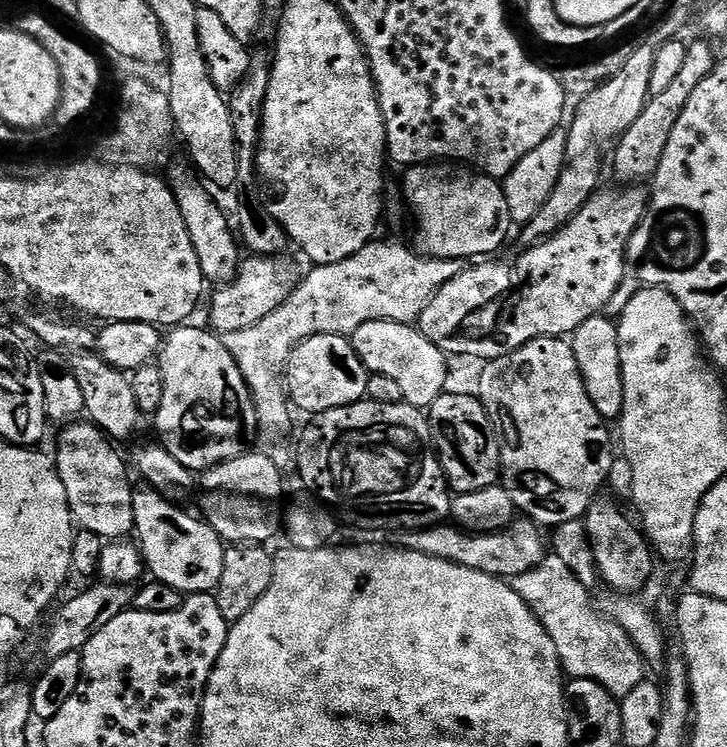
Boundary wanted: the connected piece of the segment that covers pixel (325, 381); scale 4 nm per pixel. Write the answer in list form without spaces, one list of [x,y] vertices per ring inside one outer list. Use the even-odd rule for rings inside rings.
[[[318,334],[301,342],[292,352],[286,369],[288,399],[307,414],[319,414],[357,404],[368,394],[368,367],[358,358],[351,339],[334,334]]]

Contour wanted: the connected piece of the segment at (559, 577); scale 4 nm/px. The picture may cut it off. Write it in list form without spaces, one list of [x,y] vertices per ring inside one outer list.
[[[545,555],[538,566],[516,575],[510,583],[550,634],[558,651],[561,671],[569,679],[596,681],[621,700],[646,678],[646,665],[632,639],[597,610],[590,598],[591,591],[578,581],[562,558]]]

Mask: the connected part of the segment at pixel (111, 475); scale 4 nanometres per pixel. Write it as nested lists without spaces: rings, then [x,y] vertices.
[[[73,422],[63,429],[60,441],[56,444],[54,459],[56,469],[62,478],[62,486],[66,486],[66,498],[72,511],[72,519],[83,531],[103,536],[105,541],[122,540],[133,535],[134,502],[132,494],[134,484],[128,481],[128,468],[122,457],[116,453],[117,445],[105,436],[101,428],[91,422]]]

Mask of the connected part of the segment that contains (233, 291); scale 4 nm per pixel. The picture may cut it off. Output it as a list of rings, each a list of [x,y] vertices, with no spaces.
[[[288,254],[249,255],[247,258],[241,259],[240,267],[236,269],[236,277],[217,287],[220,289],[212,296],[207,323],[220,334],[234,330],[246,330],[250,326],[262,322],[262,318],[266,318],[266,314],[274,314],[274,310],[278,310],[278,306],[282,306],[282,302],[286,302],[286,298],[290,298],[290,294],[294,294],[301,279],[302,268],[299,268],[288,257]]]

